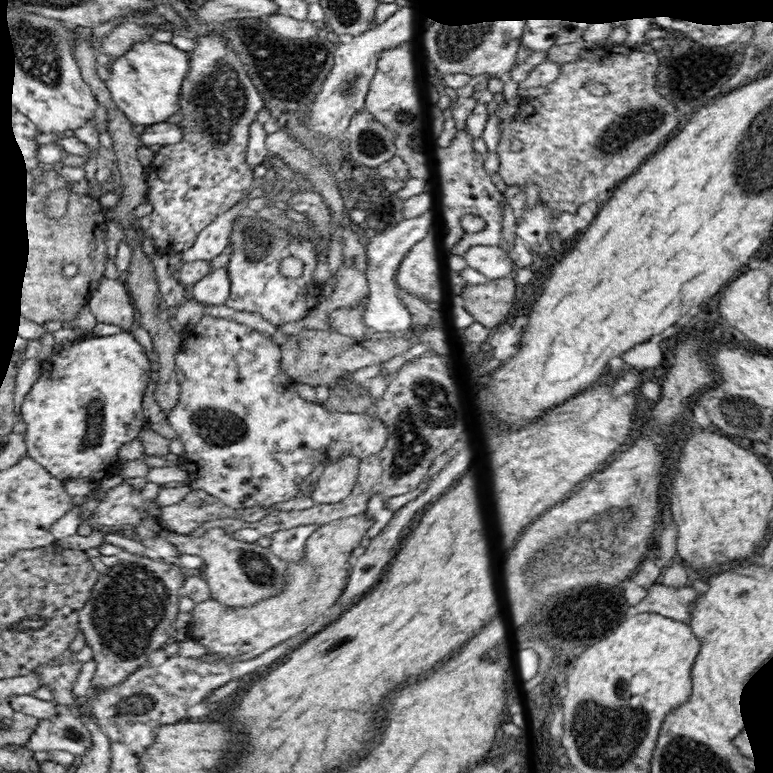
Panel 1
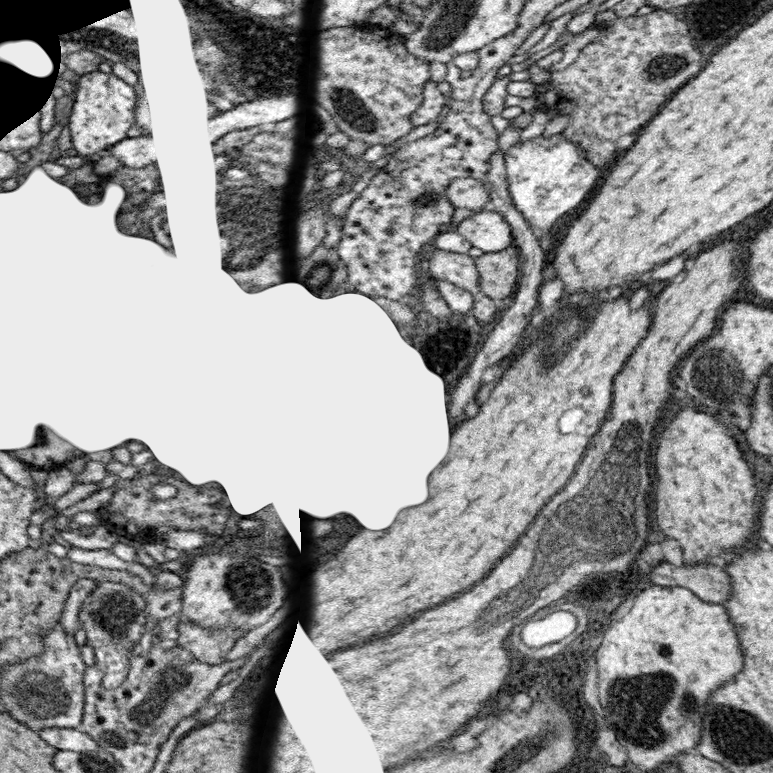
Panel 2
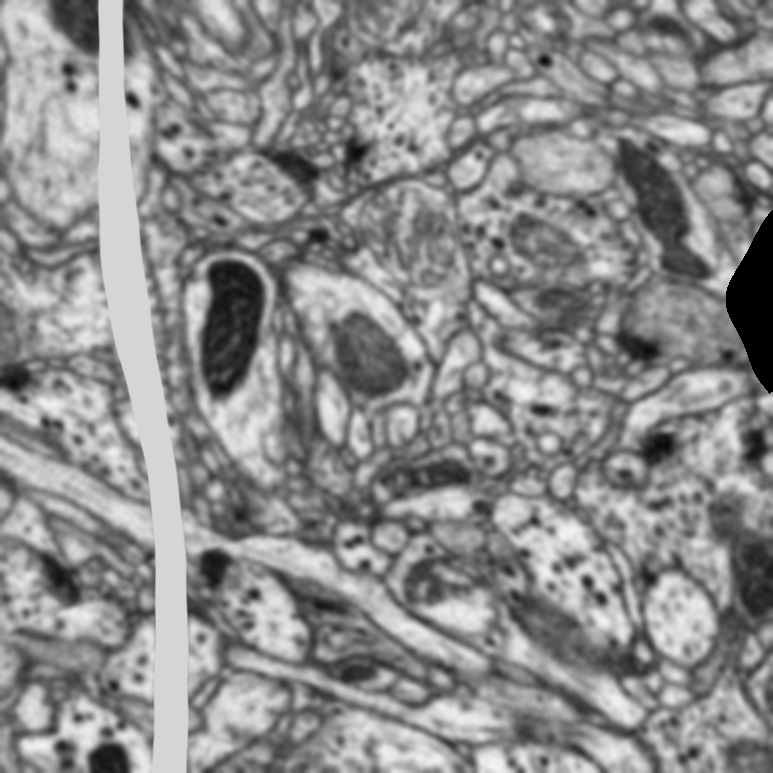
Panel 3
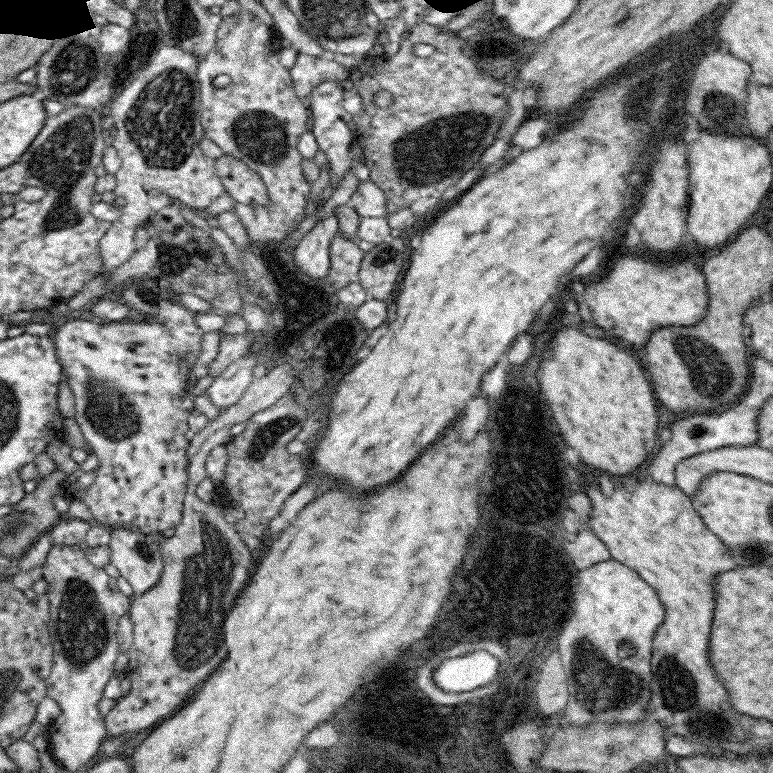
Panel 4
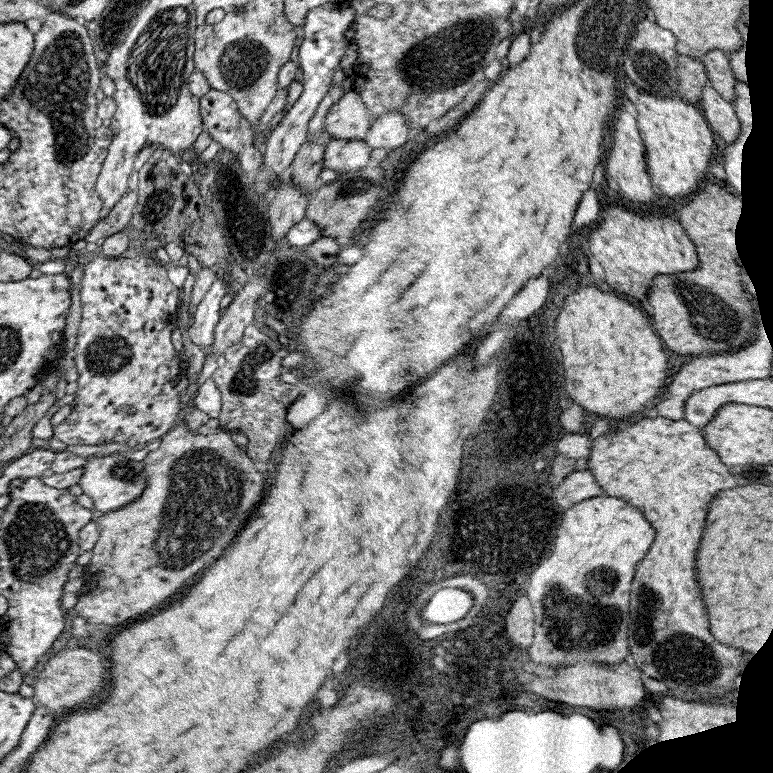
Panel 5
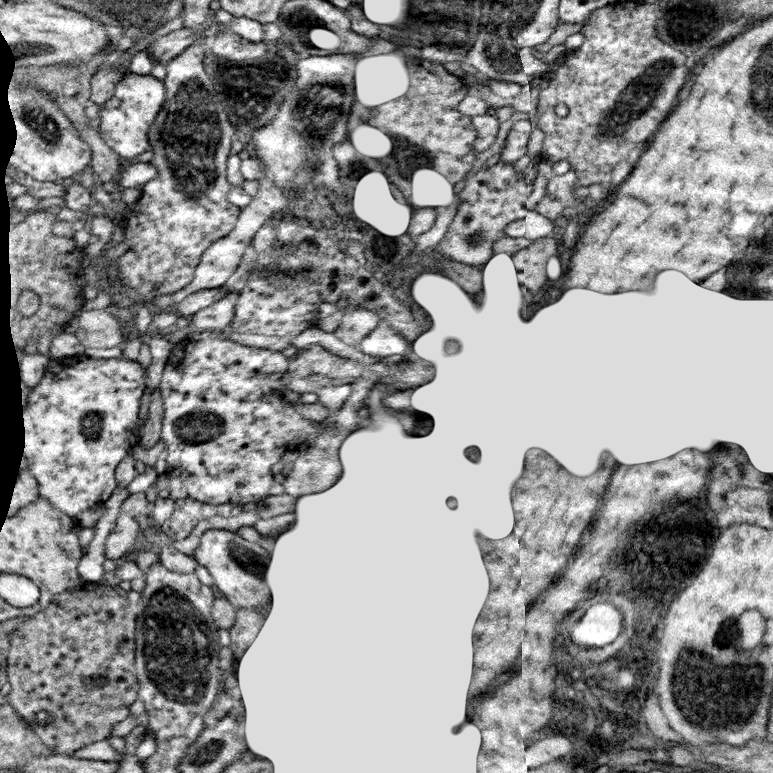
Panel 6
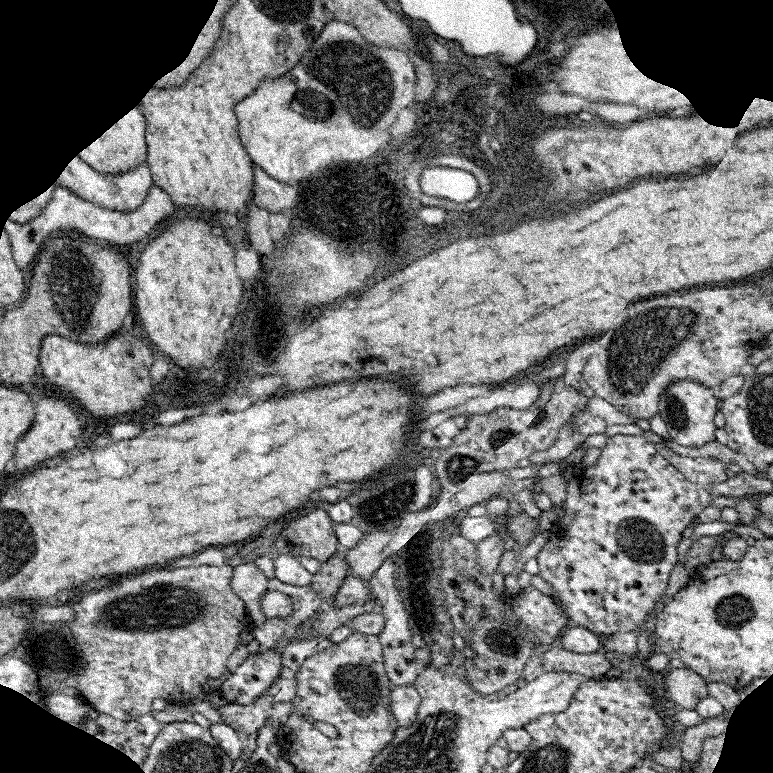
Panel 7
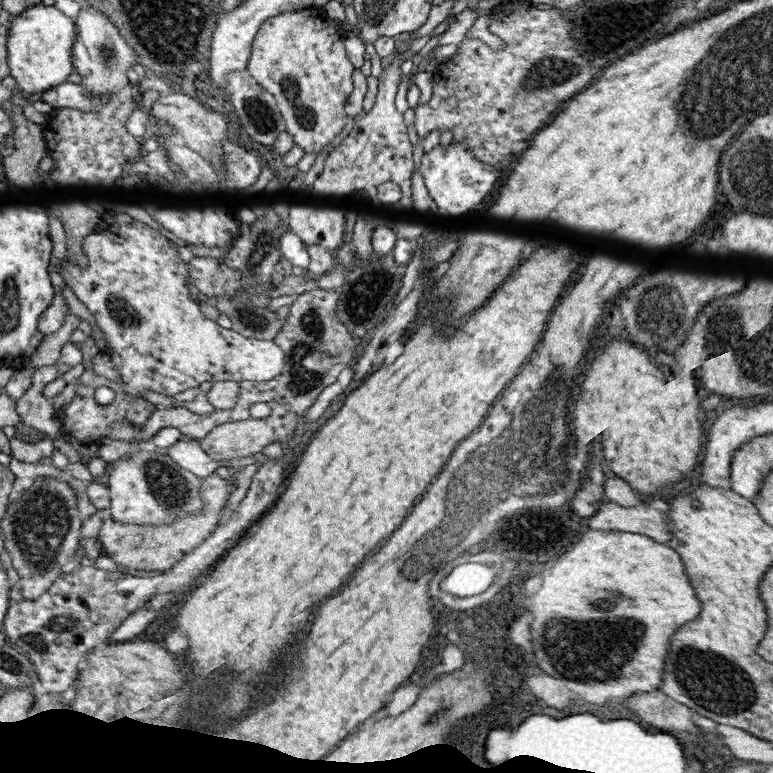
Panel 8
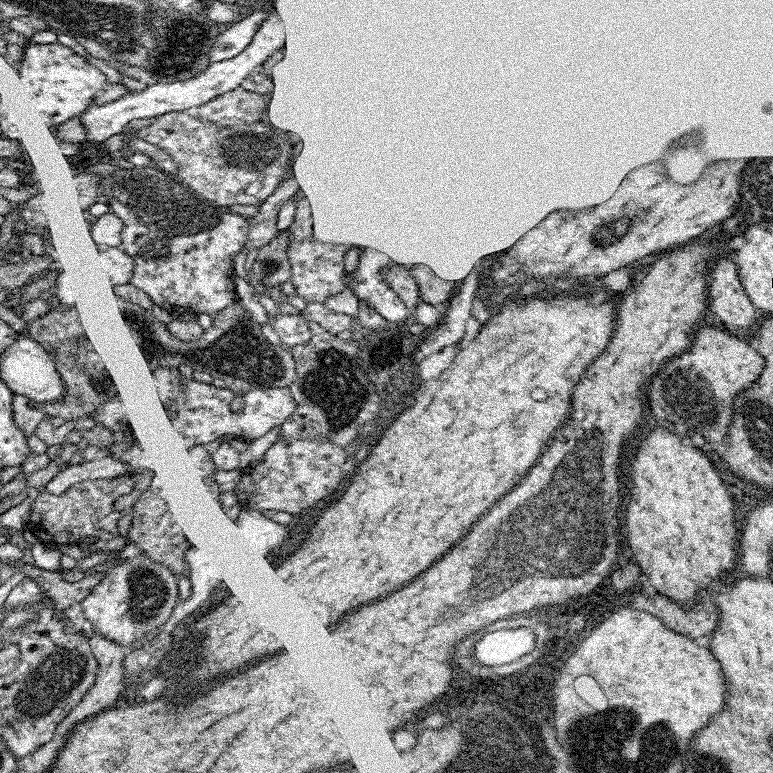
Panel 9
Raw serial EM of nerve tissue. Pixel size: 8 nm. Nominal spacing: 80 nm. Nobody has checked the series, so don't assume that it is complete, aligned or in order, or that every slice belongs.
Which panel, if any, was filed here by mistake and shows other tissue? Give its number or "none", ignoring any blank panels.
3

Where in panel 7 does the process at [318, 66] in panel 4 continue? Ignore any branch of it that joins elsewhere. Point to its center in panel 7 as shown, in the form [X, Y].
[251, 718]

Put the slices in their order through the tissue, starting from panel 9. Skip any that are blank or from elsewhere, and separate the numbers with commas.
9, 2, 8, 1, 6, 7, 5, 4

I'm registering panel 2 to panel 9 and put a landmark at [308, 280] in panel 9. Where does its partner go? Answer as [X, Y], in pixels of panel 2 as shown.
[373, 276]

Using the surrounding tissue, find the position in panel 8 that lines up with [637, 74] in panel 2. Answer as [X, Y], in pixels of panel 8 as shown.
[529, 73]

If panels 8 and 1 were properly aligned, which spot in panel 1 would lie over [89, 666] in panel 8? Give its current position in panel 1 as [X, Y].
[169, 746]

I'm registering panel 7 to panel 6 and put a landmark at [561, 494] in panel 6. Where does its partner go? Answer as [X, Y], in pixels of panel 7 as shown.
[418, 309]

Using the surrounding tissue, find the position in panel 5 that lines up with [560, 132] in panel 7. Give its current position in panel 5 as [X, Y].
[395, 713]

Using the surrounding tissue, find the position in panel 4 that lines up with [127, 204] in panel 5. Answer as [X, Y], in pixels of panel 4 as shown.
[129, 275]

